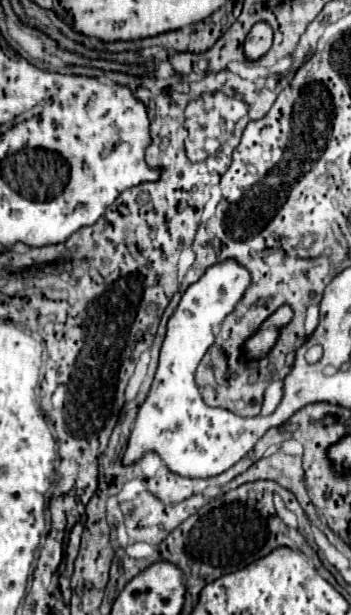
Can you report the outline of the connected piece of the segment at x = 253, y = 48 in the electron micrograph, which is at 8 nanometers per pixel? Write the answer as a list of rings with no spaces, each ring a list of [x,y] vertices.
[[[256,23],[244,41],[244,55],[248,61],[256,61],[272,47],[272,27],[268,23]]]

